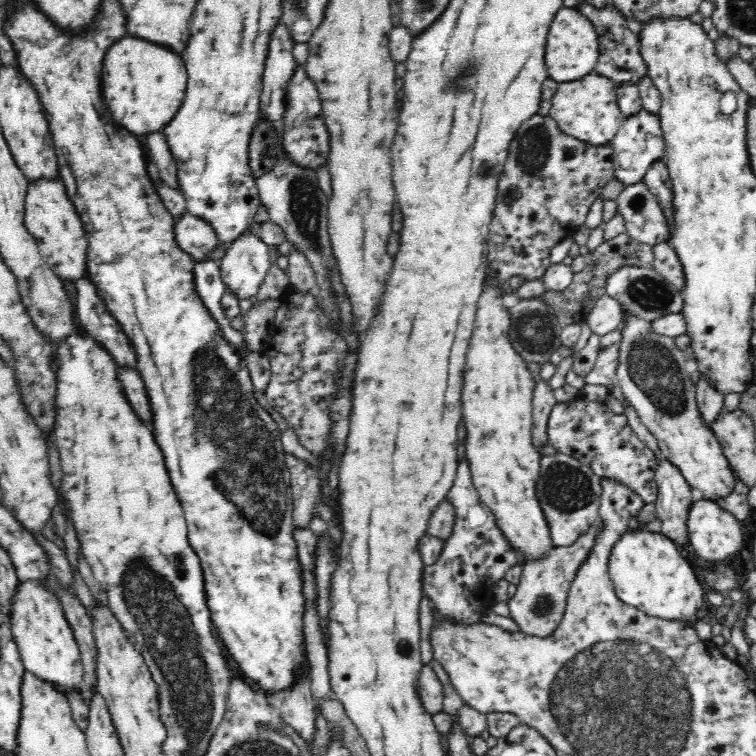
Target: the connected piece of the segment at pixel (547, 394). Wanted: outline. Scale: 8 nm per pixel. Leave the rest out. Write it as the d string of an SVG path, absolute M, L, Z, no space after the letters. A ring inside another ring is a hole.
M546 380L536 382L533 391L532 409L533 409L533 426L532 437L533 444L538 450L542 446L548 446L547 422L552 408L558 403L554 398L554 390Z

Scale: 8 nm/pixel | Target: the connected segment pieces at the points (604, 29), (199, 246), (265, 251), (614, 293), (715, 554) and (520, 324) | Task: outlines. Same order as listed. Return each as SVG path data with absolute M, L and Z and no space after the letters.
M609 3L602 8L593 6L577 6L578 10L593 24L598 35L599 57L594 73L609 78L615 88L622 84L637 84L648 74L646 61L642 57L641 42L639 36L628 28L628 21L619 15L619 12Z
M186 211L174 221L177 245L195 261L208 260L208 254L218 247L216 233L205 220Z
M250 227L240 236L229 243L224 256L220 259L220 274L228 285L228 292L235 294L238 300L252 298L259 291L260 283L264 280L270 268L270 245L256 235Z
M621 266L608 276L603 287L608 295L620 301L622 310L628 309L649 321L680 312L684 306L681 291L652 267Z
M695 496L685 517L685 527L689 544L706 561L719 561L738 553L742 547L742 528L730 512L721 508L714 499Z
M542 298L520 299L515 306L507 308L507 311L510 321L508 338L515 345L517 353L526 362L547 362L552 353L561 346L561 340L556 334L558 322L555 321L550 306Z

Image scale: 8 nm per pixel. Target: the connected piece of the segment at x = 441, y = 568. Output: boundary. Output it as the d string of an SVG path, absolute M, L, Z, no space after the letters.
M466 457L457 464L457 473L446 498L455 509L454 528L450 538L445 540L436 562L423 566L421 590L424 596L433 602L433 606L440 609L440 615L450 616L464 623L482 621L480 611L485 611L481 601L482 594L504 578L505 573L512 566L523 562L509 547L508 541L496 526L494 519L492 524L480 524L480 526L474 526L468 520L472 506L480 506L483 502L472 482L470 463Z

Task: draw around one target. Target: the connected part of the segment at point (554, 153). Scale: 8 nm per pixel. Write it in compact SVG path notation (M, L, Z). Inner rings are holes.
M534 114L525 120L511 140L503 172L497 184L496 206L488 237L486 274L495 282L504 283L518 276L526 281L540 279L550 268L550 250L564 238L573 237L584 221L602 188L615 179L613 150L610 145L597 147L566 134L550 116Z

